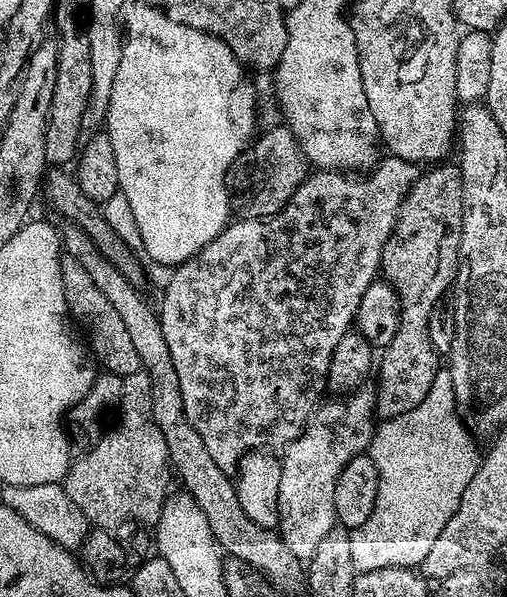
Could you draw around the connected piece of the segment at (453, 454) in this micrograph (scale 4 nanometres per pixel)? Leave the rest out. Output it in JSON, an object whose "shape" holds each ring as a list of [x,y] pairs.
{"shape":[[[437,372],[434,383],[418,407],[397,417],[381,420],[375,426],[370,455],[378,467],[378,499],[374,511],[362,527],[351,530],[350,548],[354,567],[359,572],[384,569],[388,565],[411,569],[419,567],[422,559],[434,547],[434,539],[446,527],[446,523],[456,513],[456,508],[464,500],[466,483],[474,479],[482,463],[482,453],[476,450],[477,438],[465,425],[456,411],[456,396],[452,390],[452,374]]]}

